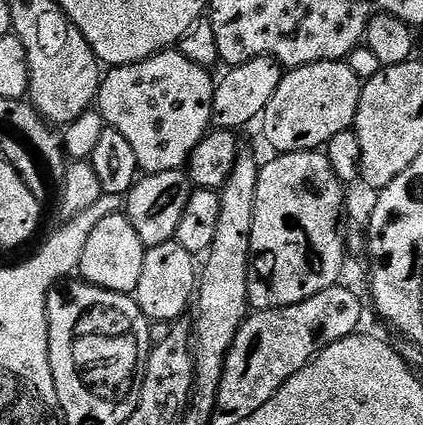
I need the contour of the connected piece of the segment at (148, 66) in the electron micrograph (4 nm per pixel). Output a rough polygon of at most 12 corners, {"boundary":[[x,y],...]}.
{"boundary":[[176,47],[103,74],[141,174],[187,166],[217,86]]}

